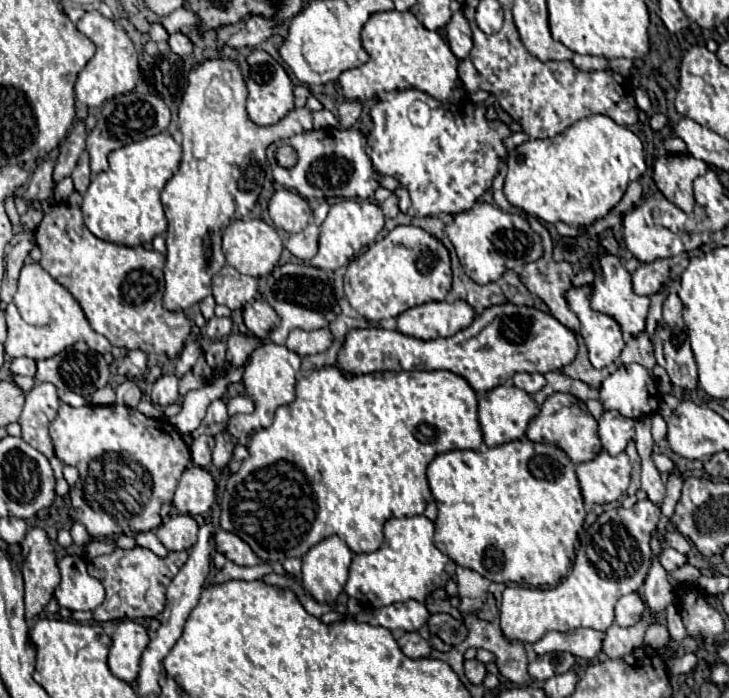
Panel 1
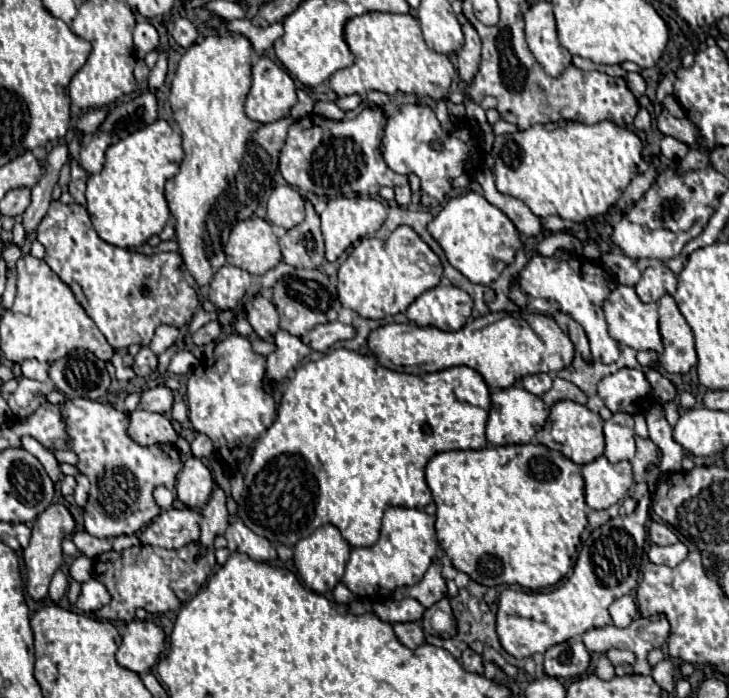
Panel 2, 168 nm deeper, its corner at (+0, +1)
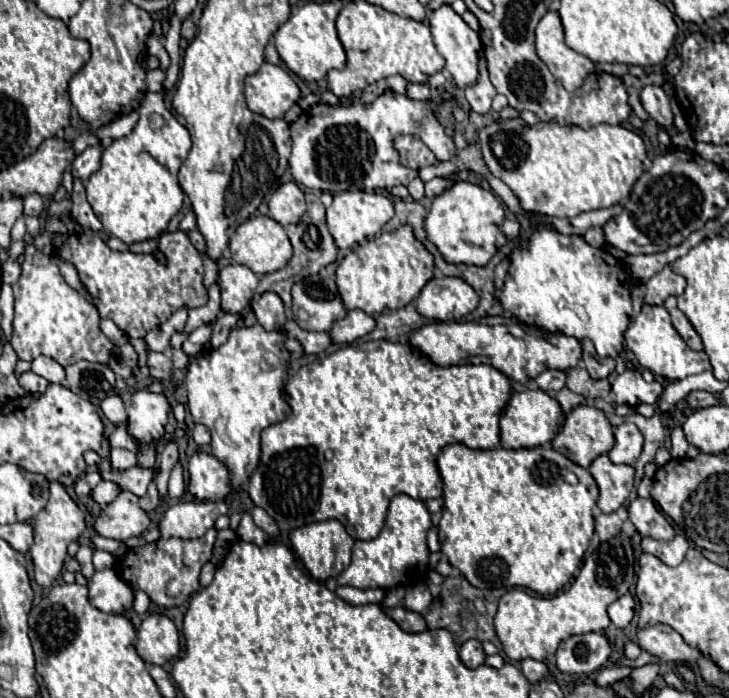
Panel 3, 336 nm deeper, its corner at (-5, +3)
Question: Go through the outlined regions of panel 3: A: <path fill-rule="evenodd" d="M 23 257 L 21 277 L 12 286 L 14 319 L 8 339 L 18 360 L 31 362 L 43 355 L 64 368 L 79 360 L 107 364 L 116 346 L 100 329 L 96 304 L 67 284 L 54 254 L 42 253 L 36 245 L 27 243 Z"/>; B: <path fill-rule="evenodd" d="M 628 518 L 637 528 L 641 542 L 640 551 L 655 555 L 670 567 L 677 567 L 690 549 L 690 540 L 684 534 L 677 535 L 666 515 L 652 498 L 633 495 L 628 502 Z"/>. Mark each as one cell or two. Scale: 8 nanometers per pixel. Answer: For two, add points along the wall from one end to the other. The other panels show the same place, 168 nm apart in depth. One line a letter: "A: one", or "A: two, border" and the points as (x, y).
A: one
B: two, border (676, 535), (670, 540), (659, 540), (650, 536), (640, 537)

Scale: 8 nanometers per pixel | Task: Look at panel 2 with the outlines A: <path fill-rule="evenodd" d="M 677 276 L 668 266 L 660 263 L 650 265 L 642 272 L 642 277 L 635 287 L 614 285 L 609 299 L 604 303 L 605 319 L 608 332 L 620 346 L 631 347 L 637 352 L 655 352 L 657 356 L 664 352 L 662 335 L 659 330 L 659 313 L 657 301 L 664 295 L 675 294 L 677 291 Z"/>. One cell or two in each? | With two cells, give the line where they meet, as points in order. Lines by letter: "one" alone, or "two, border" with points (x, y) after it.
A: two, border (634, 288), (637, 296), (643, 302), (656, 303)

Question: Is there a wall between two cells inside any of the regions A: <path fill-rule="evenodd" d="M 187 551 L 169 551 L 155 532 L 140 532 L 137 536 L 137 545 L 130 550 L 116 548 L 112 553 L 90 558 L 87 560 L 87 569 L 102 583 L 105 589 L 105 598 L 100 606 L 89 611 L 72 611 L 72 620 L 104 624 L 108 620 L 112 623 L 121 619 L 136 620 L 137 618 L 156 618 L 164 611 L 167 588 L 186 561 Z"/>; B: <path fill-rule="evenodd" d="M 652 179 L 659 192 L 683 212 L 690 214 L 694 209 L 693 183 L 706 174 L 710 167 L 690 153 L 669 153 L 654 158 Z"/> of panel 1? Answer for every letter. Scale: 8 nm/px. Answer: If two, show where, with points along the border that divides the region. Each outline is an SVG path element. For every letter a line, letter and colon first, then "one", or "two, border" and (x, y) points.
A: two, border (137, 545), (149, 548), (163, 557), (170, 551)
B: one

